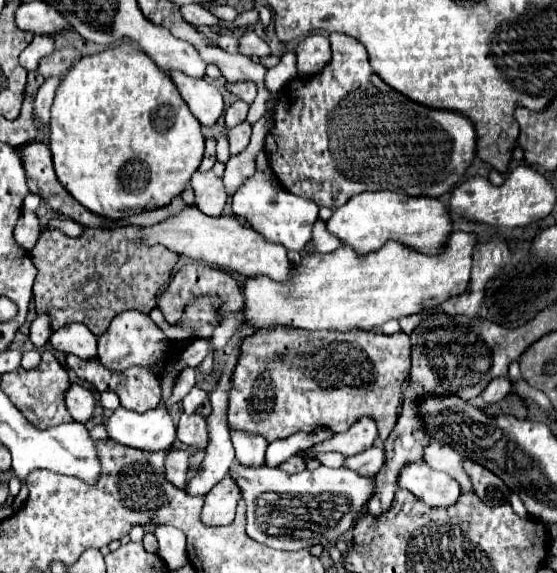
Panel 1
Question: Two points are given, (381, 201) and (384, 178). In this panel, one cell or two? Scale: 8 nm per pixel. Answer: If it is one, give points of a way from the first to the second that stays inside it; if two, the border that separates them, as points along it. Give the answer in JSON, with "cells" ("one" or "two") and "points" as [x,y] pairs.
{"cells":"two","points":[[333,210],[345,205],[351,197],[364,192],[387,190],[405,193],[405,195],[411,197],[425,196],[447,199]]}

